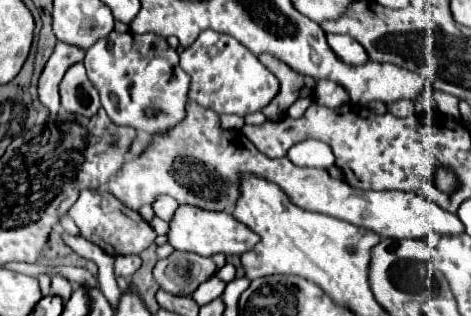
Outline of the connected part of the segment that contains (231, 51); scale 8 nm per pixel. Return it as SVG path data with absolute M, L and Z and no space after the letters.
M218 31L200 33L200 37L180 53L180 67L190 75L188 97L218 115L234 113L244 117L262 111L280 89L276 75L266 69L248 47L240 45L232 35Z

